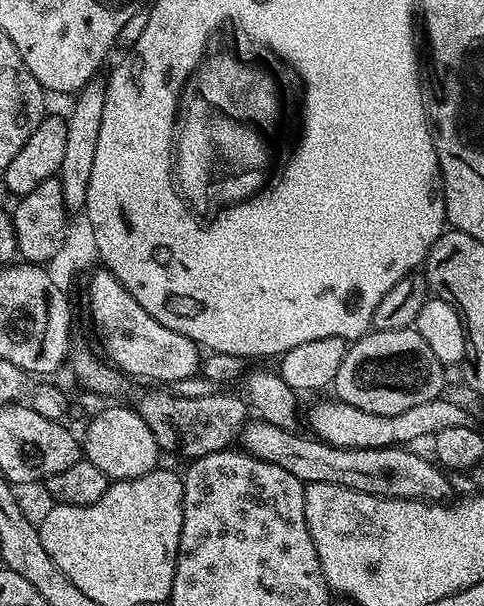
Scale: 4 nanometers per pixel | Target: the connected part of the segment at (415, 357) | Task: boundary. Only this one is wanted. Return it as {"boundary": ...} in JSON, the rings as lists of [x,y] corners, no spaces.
{"boundary":[[[417,327],[371,330],[347,347],[332,392],[342,402],[371,414],[396,415],[441,397],[446,384],[442,372],[444,365],[432,354],[428,342],[420,338]]]}

